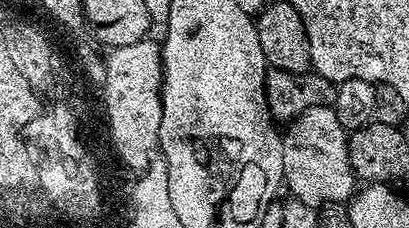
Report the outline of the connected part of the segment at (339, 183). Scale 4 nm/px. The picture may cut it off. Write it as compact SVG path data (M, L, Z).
M328 104L311 106L287 125L282 136L285 187L297 201L316 208L330 202L347 203L356 192L349 160L348 132Z

